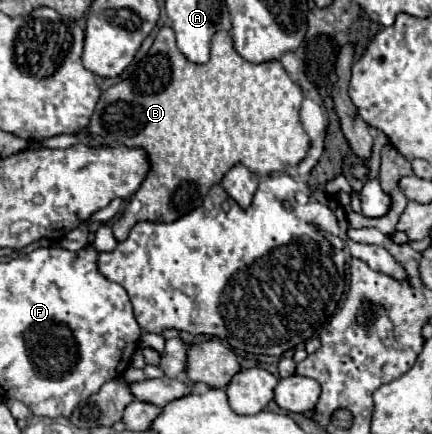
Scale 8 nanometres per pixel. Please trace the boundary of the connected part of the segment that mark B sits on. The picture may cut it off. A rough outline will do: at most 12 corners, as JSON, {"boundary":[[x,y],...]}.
{"boundary":[[163,26],[87,130],[145,148],[113,224],[199,208],[233,164],[297,166],[305,96],[225,30],[207,64]]}

